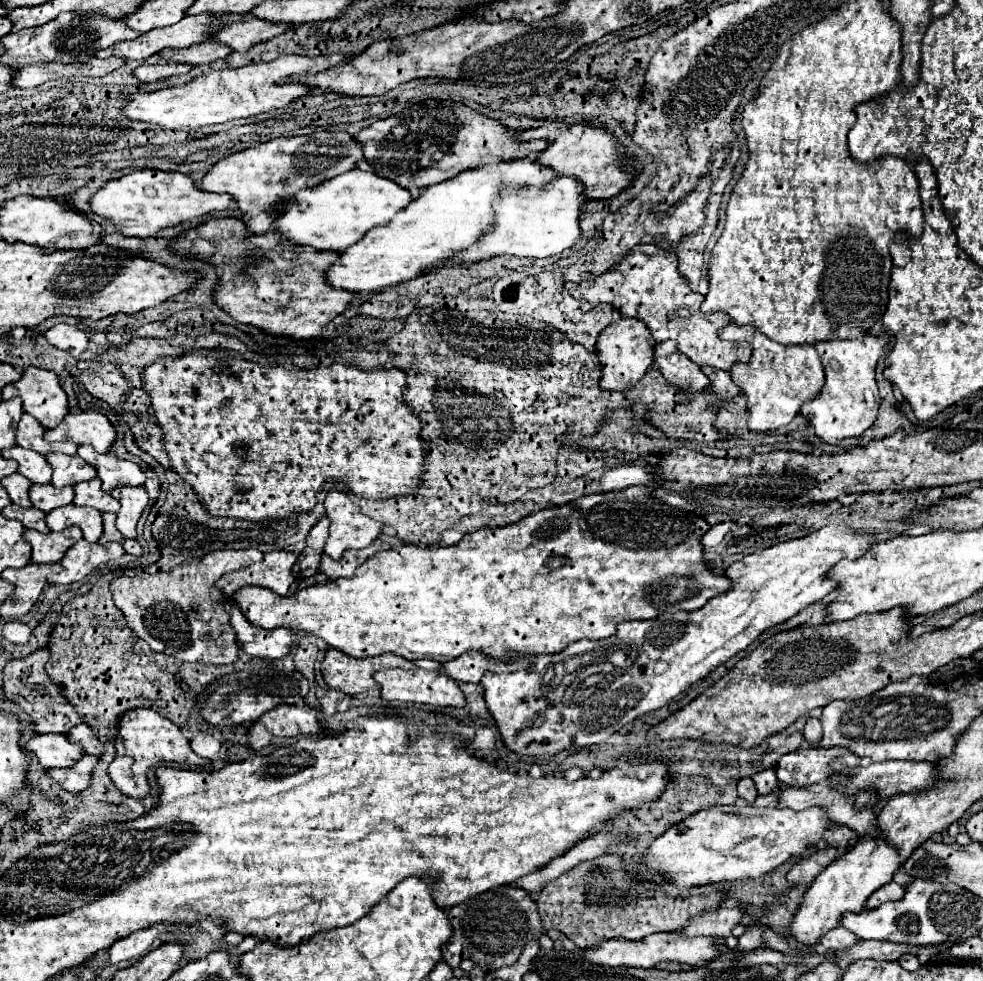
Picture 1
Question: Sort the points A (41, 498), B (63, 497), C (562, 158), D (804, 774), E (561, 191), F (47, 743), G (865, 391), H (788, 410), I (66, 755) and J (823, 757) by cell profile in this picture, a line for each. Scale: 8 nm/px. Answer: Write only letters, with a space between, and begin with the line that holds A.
A B
C
D J
E
F I
G
H

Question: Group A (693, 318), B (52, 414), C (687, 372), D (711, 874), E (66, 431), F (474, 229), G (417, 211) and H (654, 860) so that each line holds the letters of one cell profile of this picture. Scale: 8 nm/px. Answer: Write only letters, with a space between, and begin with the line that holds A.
A
B
C
D H
E
F G

